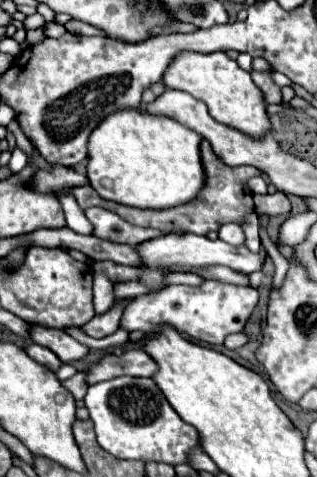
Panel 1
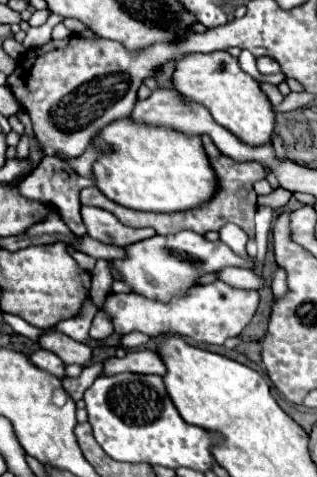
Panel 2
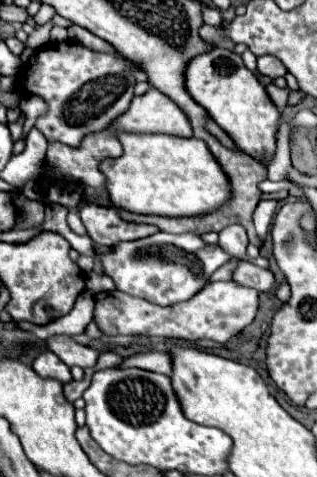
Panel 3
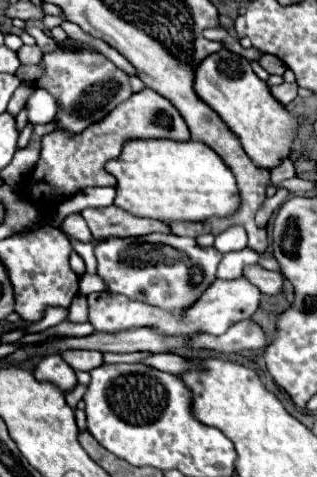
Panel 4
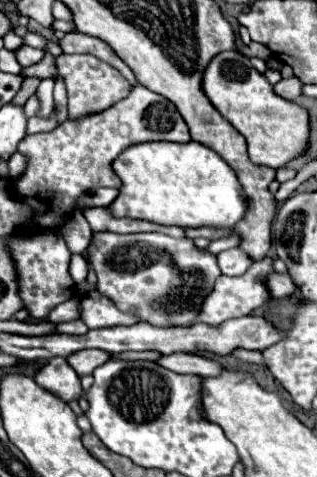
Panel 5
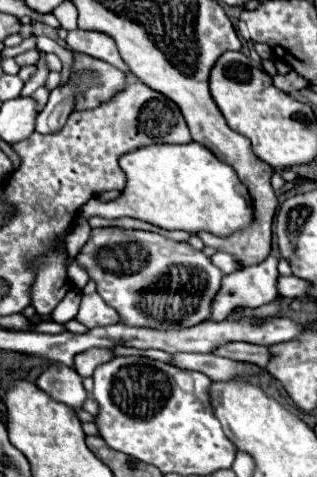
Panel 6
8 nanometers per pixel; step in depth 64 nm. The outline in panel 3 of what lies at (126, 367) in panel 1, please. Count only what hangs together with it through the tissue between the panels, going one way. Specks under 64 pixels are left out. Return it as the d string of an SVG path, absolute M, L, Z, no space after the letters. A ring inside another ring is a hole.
M148 350L148 352L140 352L136 356L130 356L124 364L120 366L136 366L142 370L150 370L150 372L160 372L170 376L172 374L172 356L168 352L158 352L158 350Z

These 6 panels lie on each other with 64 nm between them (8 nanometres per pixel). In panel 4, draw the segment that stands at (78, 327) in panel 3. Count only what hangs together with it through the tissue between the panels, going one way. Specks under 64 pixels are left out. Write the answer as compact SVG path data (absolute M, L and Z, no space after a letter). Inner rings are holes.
M78 294L78 296L72 300L68 320L72 320L72 322L86 322L86 320L88 320L88 304L86 304L86 296Z

